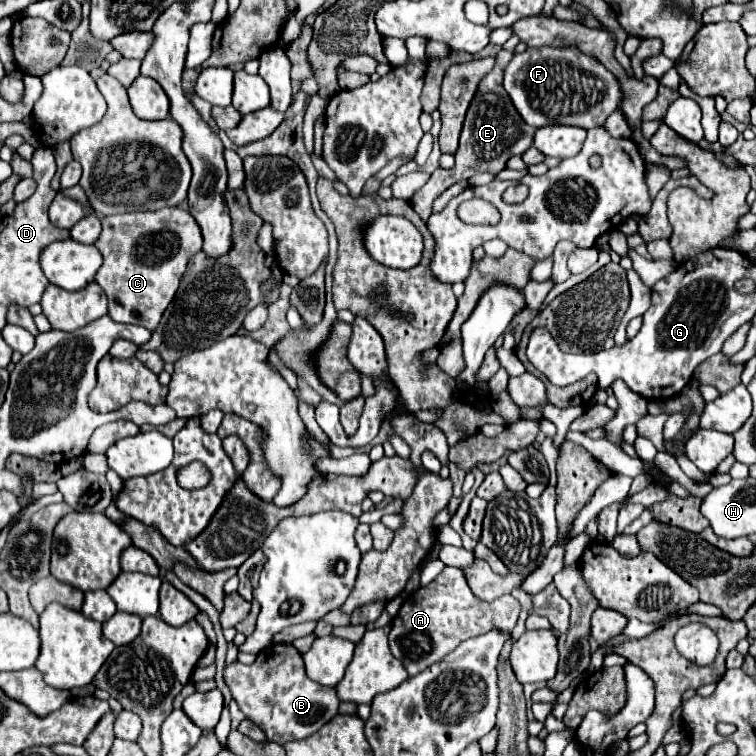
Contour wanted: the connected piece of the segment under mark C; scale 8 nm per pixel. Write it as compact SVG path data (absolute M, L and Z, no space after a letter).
M181 208L127 212L103 218L103 230L95 246L103 254L103 266L95 282L107 294L109 316L121 324L155 330L179 288L189 258L201 250L201 230L195 218Z

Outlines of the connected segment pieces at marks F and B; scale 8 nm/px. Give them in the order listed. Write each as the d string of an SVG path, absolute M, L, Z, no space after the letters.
M527 48L523 54L515 54L511 64L507 66L507 80L515 80L517 86L505 86L507 94L513 100L513 106L521 114L521 118L533 126L551 126L551 124L565 124L565 126L581 126L581 128L595 128L605 122L605 118L619 108L621 102L621 88L617 86L617 78L595 58L579 52L577 48Z
M271 644L261 650L249 666L241 662L227 664L223 678L243 714L253 720L271 742L281 746L289 740L307 738L337 716L339 698L335 688L319 686L305 674L303 658L293 644Z

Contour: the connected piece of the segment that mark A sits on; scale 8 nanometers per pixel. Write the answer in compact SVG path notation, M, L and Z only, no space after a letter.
M447 566L431 584L421 586L405 600L393 620L389 646L393 656L403 662L407 674L415 676L433 662L441 662L441 658L455 650L455 646L459 646L463 640L485 634L491 628L513 630L519 612L521 604L511 594L505 594L493 602L479 600L471 594L463 572Z

